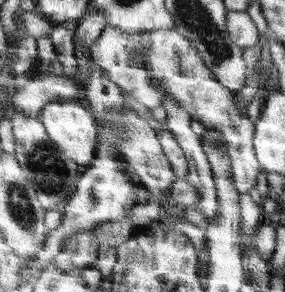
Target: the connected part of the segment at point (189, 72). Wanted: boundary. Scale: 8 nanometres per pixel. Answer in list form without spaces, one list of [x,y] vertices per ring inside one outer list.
[[[106,26],[89,50],[92,60],[108,72],[108,78],[142,105],[154,109],[162,105],[162,96],[170,94],[188,111],[192,120],[200,121],[206,128],[220,131],[232,161],[231,171],[238,193],[248,193],[252,187],[256,187],[258,173],[263,170],[253,146],[255,124],[246,113],[238,112],[233,101],[234,93],[218,83],[186,36],[170,29],[154,29],[136,35],[124,33],[118,27]]]

